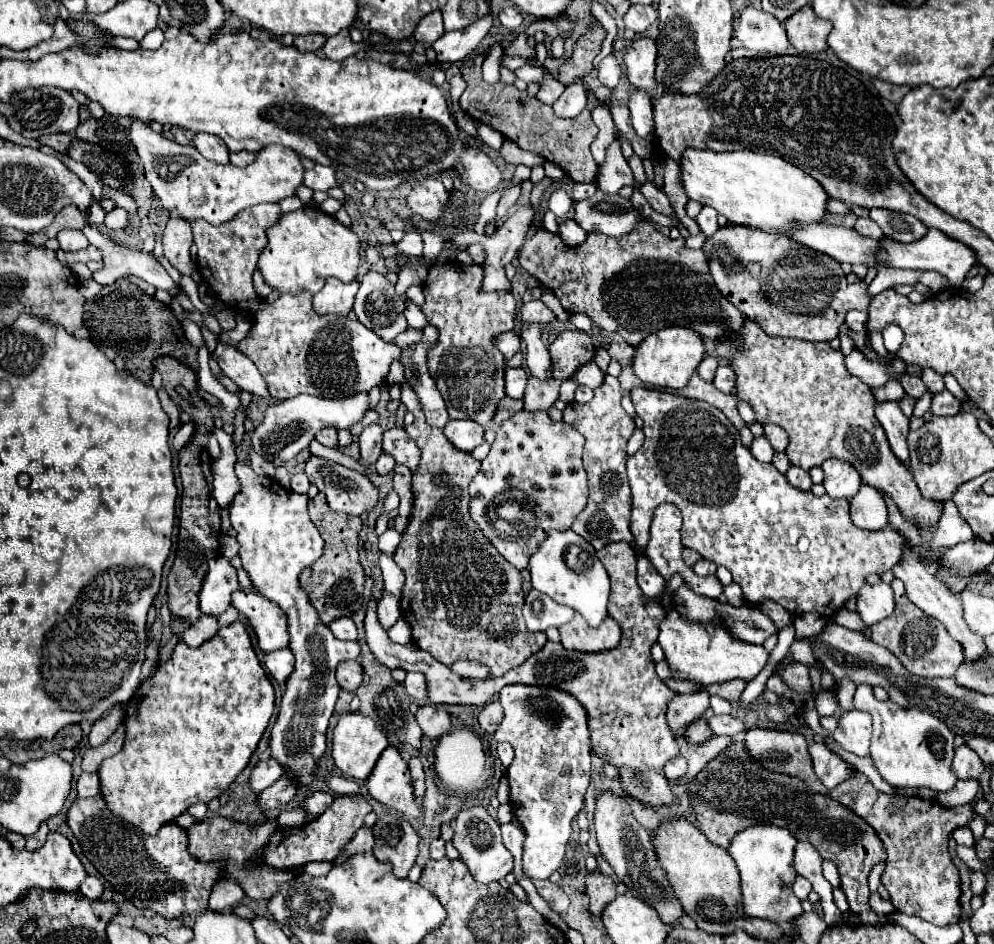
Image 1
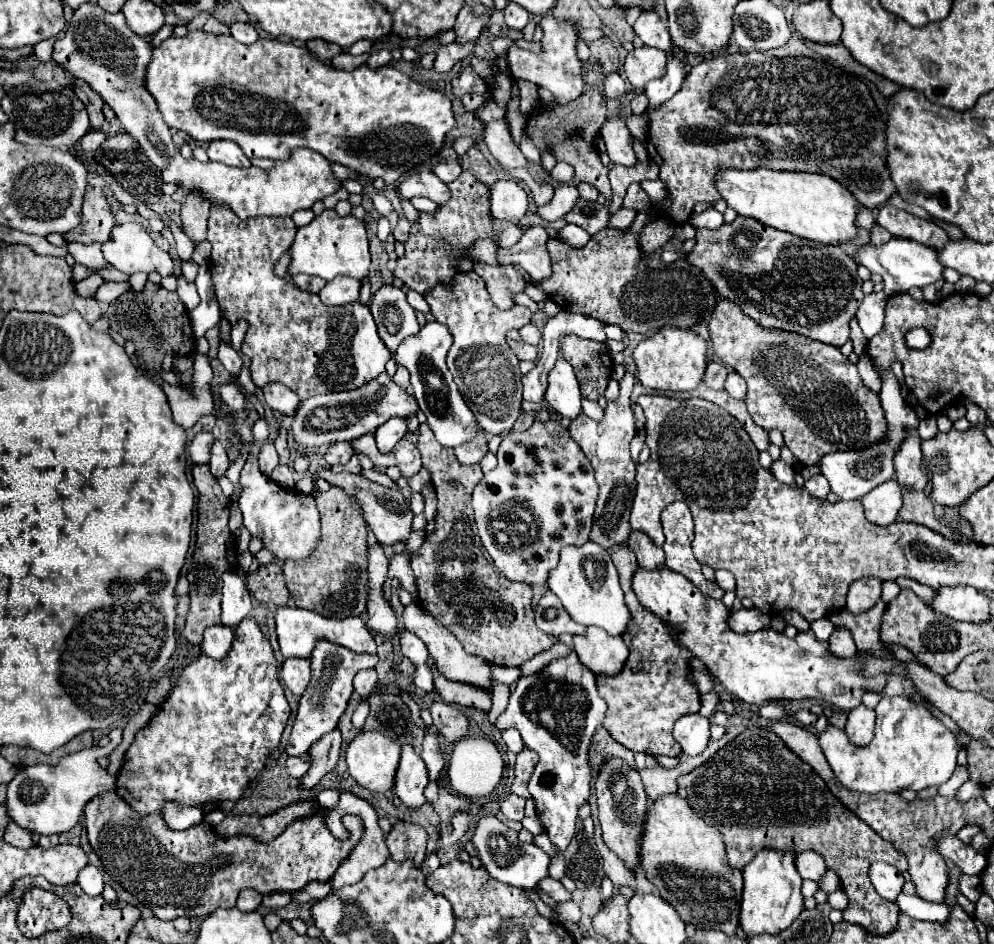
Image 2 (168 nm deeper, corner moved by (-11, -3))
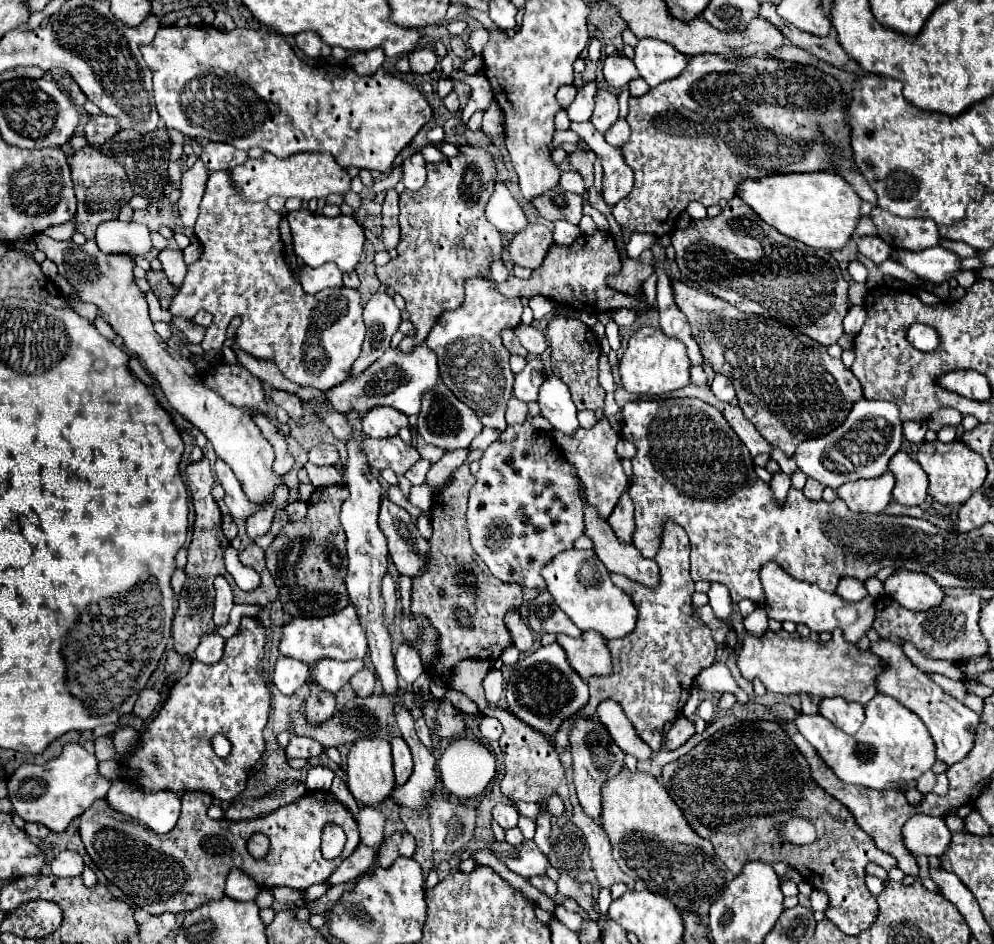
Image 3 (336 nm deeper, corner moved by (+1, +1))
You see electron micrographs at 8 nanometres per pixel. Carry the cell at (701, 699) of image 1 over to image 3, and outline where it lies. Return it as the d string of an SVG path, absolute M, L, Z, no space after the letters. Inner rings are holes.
M676 718L674 724L672 724L672 728L668 730L668 734L664 736L664 744L668 746L668 750L676 750L690 736L694 736L694 724L688 718Z

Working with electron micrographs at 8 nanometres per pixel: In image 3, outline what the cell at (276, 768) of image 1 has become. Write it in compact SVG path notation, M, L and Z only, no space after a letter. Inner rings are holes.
M292 736L290 744L286 746L286 756L290 758L314 758L324 752L324 746L318 740L306 738L306 736Z

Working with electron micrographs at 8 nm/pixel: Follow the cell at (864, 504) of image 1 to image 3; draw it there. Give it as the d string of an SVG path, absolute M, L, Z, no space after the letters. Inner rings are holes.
M884 472L884 476L872 480L856 480L842 484L836 492L852 512L880 514L892 500L894 482L896 480L892 478L892 472Z

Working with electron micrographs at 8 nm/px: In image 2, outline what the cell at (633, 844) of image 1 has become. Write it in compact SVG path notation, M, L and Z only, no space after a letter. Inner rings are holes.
M608 758L596 780L596 798L598 798L598 818L602 826L602 838L606 846L632 868L640 870L640 834L644 832L644 812L648 812L646 792L642 780L632 766L626 766L618 758Z

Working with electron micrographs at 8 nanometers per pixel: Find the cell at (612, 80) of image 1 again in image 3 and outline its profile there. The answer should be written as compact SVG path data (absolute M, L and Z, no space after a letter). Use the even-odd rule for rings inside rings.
M590 82L590 84L580 88L576 100L566 108L568 118L572 122L586 122L586 120L590 120L592 110L594 110L594 94L596 94L596 90L598 90L596 82Z

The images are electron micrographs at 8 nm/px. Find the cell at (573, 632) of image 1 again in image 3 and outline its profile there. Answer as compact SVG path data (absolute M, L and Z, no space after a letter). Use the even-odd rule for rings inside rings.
M584 632L580 638L558 634L556 642L564 648L568 664L584 682L592 676L608 676L612 672L610 650L598 632Z

